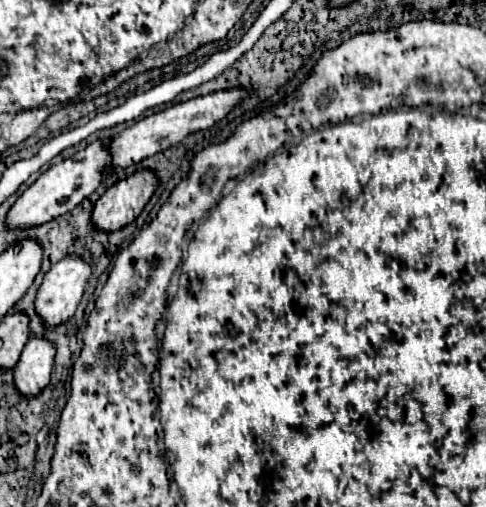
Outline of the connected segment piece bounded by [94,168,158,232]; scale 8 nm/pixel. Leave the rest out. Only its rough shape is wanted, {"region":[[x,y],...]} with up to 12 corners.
{"region":[[148,170],[110,186],[94,224],[112,232],[138,218],[158,188]]}

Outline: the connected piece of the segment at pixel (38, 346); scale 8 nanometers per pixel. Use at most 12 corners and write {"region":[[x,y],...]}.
{"region":[[32,336],[14,366],[20,394],[50,382],[56,346]]}

